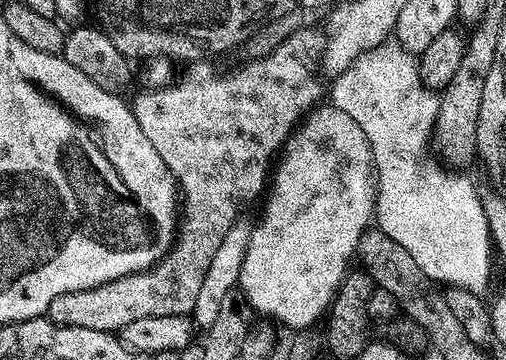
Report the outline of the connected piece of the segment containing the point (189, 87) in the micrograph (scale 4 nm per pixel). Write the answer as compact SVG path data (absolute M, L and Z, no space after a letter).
M303 28L285 37L272 52L256 60L247 60L236 68L218 68L215 62L188 63L187 73L179 81L168 82L163 87L148 87L148 92L141 93L133 100L131 112L137 118L137 126L141 126L145 138L149 138L157 154L161 154L161 162L165 162L171 172L181 197L181 211L177 216L177 231L171 247L166 255L144 272L134 272L96 288L53 298L45 314L46 319L61 326L81 326L117 334L136 318L190 317L214 254L240 219L239 208L264 195L273 168L273 157L286 144L303 117L322 101L319 100L322 96L324 99L325 84L323 88L319 72L315 69L324 48L325 36L322 31Z

